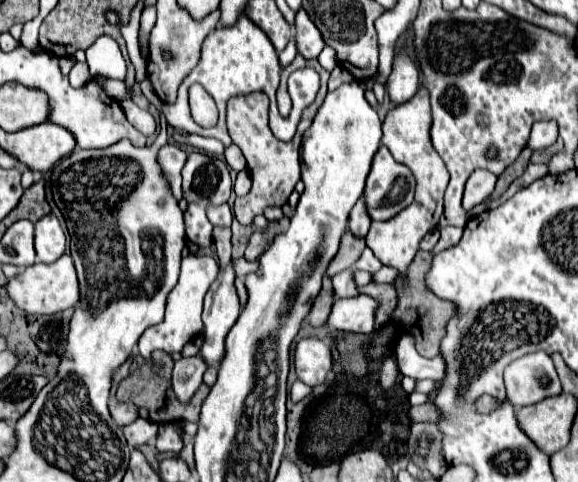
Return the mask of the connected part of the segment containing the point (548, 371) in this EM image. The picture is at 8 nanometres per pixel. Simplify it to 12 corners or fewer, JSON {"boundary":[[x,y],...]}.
{"boundary":[[537,351],[505,369],[513,407],[561,393],[551,357]]}

